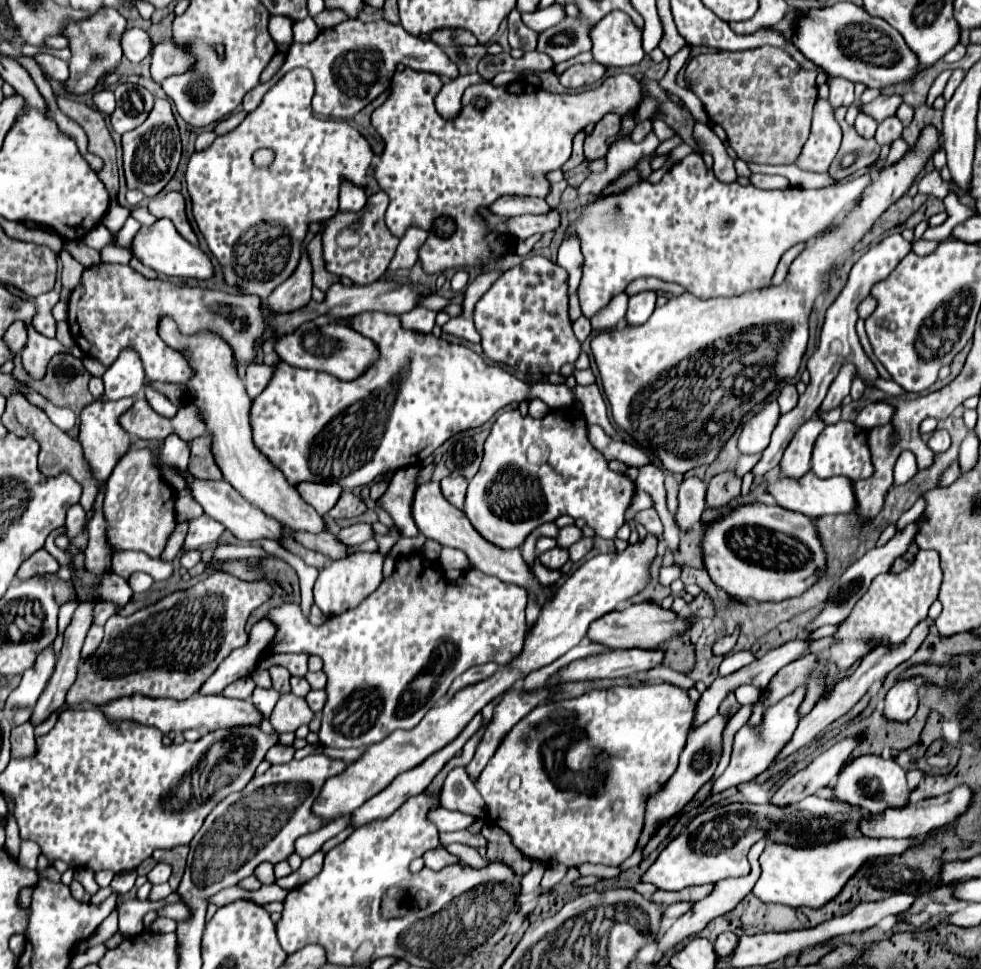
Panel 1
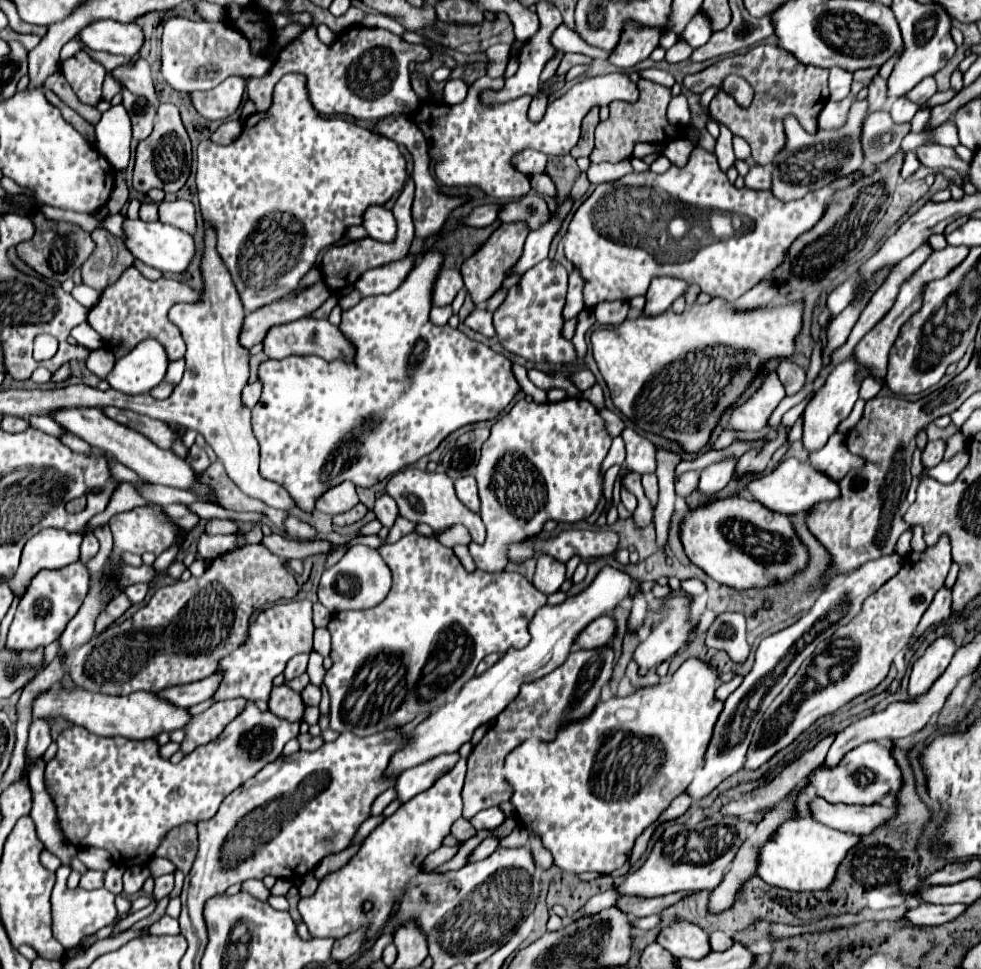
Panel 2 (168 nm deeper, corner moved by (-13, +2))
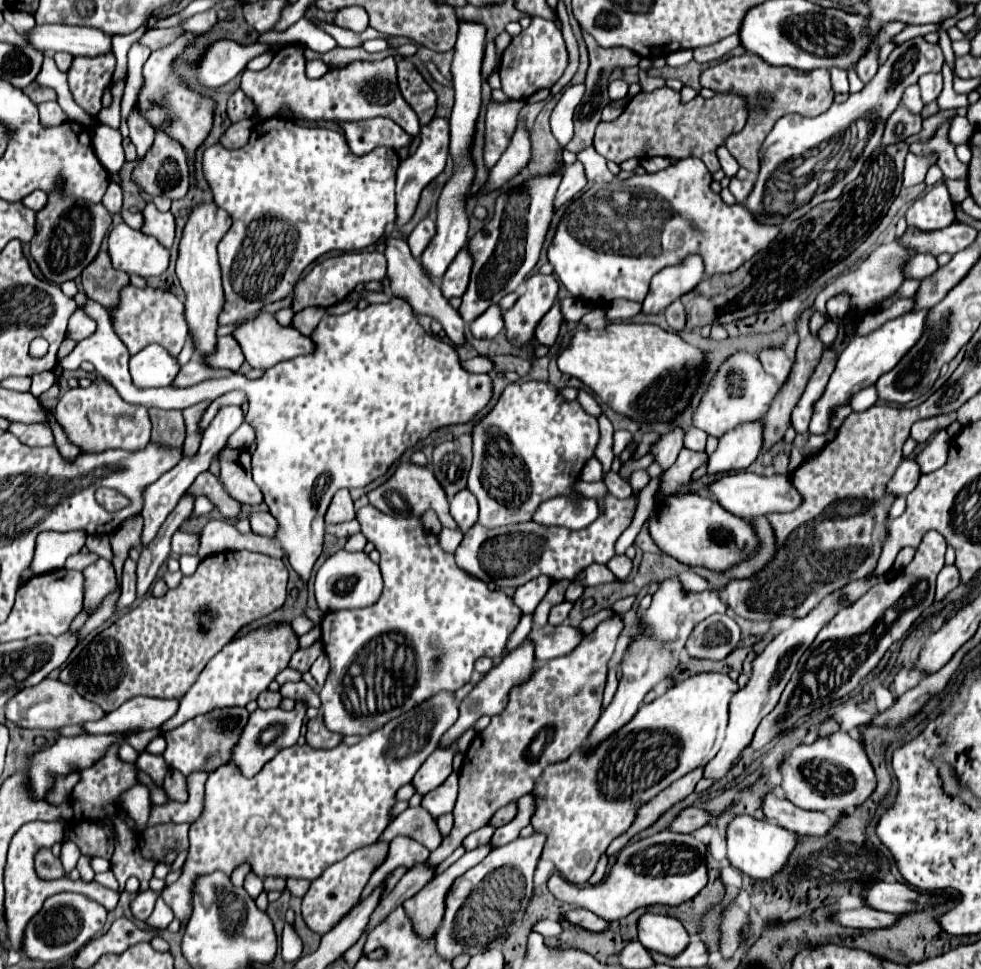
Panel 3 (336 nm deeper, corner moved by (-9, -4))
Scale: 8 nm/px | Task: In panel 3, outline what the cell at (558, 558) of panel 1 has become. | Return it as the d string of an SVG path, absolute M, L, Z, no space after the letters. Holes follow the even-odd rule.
M541 575L539 579L531 579L529 583L521 585L521 587L515 591L513 599L515 599L515 603L521 607L521 611L527 615L527 613L533 613L533 611L537 609L537 605L541 603L541 599L543 599L545 593L549 591L549 587L551 587L549 577Z

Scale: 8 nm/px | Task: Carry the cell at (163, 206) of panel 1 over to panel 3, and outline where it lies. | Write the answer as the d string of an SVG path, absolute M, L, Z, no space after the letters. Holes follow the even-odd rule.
M147 203L147 207L143 209L143 217L145 217L145 225L143 225L143 233L157 237L165 247L173 245L175 239L175 217L171 211L161 213L153 203Z

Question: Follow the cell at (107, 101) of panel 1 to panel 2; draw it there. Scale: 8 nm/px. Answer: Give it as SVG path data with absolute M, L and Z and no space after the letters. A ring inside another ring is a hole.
M113 105L103 113L99 121L101 129L95 129L95 147L115 167L125 169L129 165L131 149L131 121L123 105Z

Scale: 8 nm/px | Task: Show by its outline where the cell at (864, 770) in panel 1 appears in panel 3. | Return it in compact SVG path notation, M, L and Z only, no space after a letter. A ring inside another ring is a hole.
M841 731L833 733L831 737L819 737L813 745L795 747L793 753L783 761L779 771L783 775L781 789L785 791L787 799L791 799L797 807L809 809L809 811L835 811L835 813L853 811L859 805L863 805L877 787L875 771L873 771L873 765L871 765L867 753L865 753L865 747L859 741L855 741L853 737L849 737L847 733L841 733Z

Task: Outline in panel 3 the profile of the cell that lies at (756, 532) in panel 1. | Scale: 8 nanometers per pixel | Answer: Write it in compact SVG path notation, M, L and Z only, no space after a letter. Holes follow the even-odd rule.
M697 493L673 495L673 497L665 499L665 505L659 507L657 517L651 519L649 531L651 531L653 541L657 543L657 547L663 553L675 557L683 565L689 565L689 567L705 567L705 569L709 569L713 573L723 573L723 571L739 565L741 561L753 559L753 555L757 555L759 545L761 545L761 541L757 537L757 531L755 531L755 527L753 527L751 521L745 521L745 519L729 513L717 501L713 501L711 497L697 495Z

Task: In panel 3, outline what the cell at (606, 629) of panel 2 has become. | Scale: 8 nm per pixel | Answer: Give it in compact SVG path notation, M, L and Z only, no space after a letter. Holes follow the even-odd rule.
M565 621L557 627L545 625L545 627L533 629L529 637L535 641L537 661L549 661L555 657L569 655L581 643L585 635L579 627L573 627Z

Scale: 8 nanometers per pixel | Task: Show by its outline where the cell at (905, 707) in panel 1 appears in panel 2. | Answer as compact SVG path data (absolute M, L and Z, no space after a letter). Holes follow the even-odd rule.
M951 635L937 637L927 651L913 663L911 679L909 679L909 695L919 697L929 691L929 685L945 671L949 665L953 653L959 649L955 639Z

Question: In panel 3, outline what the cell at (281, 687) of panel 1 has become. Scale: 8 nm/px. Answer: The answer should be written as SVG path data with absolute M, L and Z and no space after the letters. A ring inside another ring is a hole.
M315 643L315 645L311 645L309 649L299 649L299 651L295 651L295 655L291 657L289 667L295 669L295 671L299 671L299 673L307 673L307 671L311 669L313 661L315 661L321 653L323 653L323 645L321 645L321 643Z

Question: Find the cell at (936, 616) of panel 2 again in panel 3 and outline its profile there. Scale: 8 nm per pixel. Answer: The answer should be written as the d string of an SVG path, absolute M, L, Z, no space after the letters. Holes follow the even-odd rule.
M955 565L951 567L943 567L939 577L937 577L937 593L935 593L935 601L943 601L955 587L959 585L959 571Z

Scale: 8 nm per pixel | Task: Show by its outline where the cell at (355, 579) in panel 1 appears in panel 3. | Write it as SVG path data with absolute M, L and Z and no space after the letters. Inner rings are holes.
M339 551L331 555L321 569L317 571L315 577L315 597L317 605L323 613L329 611L339 611L339 609L363 609L371 607L377 603L379 595L383 589L379 565L369 559L367 553L349 553L349 551Z

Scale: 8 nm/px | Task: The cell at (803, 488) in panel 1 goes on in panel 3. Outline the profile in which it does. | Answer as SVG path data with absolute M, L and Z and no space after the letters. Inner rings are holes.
M739 471L721 477L709 487L709 493L733 515L739 515L747 521L753 521L755 517L769 515L769 513L785 513L793 511L803 503L803 495L793 487L789 475L755 475L749 471Z

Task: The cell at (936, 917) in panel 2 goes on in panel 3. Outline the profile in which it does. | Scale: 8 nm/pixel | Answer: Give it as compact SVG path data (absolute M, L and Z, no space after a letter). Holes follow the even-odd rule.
M853 909L853 911L837 911L833 915L833 921L845 925L845 927L857 927L857 929L887 929L899 923L901 915L891 915L891 913L883 913L877 909Z

